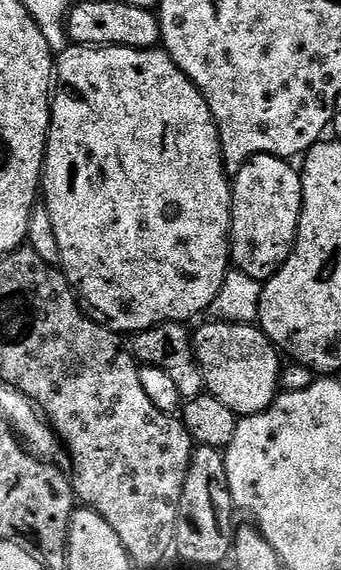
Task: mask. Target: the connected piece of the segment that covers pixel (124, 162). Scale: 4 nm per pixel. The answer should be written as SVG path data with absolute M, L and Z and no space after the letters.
M69 44L66 49L55 58L54 61L54 92L50 97L52 106L52 114L50 115L50 127L48 128L48 146L44 152L44 172L42 174L42 201L47 205L50 211L50 220L54 222L54 235L58 238L58 251L60 252L60 265L62 272L68 279L69 285L82 298L83 304L87 306L93 314L99 315L105 322L110 323L111 328L121 335L135 335L144 329L152 329L155 325L159 325L161 321L179 321L188 323L191 317L196 317L200 312L207 310L211 306L213 298L216 297L224 276L230 271L230 242L228 239L228 228L232 222L232 187L230 184L229 174L224 174L225 158L222 156L222 142L220 139L220 131L218 123L212 118L210 107L206 103L206 99L200 94L199 87L190 80L186 74L180 70L174 63L174 59L170 59L170 55L164 52L163 48L153 47L150 49L135 49L134 47L126 47L125 45L77 45Z

